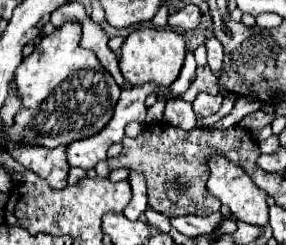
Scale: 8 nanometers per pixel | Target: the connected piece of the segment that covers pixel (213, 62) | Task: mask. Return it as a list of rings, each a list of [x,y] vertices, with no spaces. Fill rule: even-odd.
[[[215,37],[205,39],[203,45],[205,45],[205,49],[207,49],[207,65],[209,65],[209,69],[219,77],[221,67],[223,67],[223,47],[221,47],[221,43],[219,43]]]

